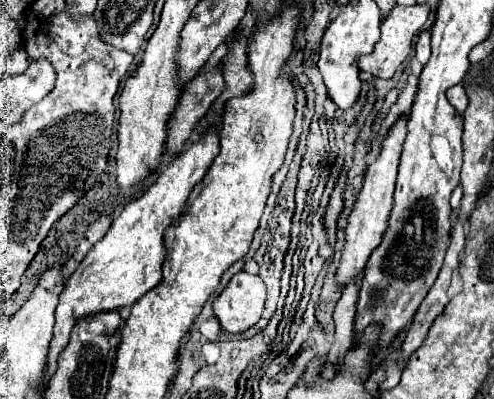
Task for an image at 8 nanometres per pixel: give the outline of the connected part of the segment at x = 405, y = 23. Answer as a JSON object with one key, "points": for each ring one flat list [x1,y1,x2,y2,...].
{"points":[[424,3,424,5,414,5,414,7,402,7,402,5,396,5,388,19,382,23,382,37,380,41,376,43,374,51,370,55,364,55,360,61,358,61,358,67,362,71,368,71,372,73,374,77,382,77,382,79,392,79,396,69,406,61,406,57,410,55,412,51,412,41,414,41,414,35,422,29,422,25,426,23,430,15,430,5]]}

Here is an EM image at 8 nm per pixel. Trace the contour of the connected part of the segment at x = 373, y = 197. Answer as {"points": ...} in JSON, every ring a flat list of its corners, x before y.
{"points":[[402,115,388,131,380,145,378,157,368,165,366,169,366,179,364,187,354,203,354,211,348,217,348,227,346,227,346,247,342,251,340,267,338,267,338,283,346,285,350,279,358,277,370,257,370,253,378,247,382,233,386,231,388,225,388,215,392,211,392,193,394,193,394,183,398,175,398,159,402,155,402,143,406,141,406,123,408,115]]}

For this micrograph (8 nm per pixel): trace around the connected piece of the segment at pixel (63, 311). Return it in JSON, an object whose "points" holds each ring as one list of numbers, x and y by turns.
{"points":[[208,127,182,155,178,155,158,177,156,181,148,187,148,191,144,195,140,195,138,199,130,201,124,205,122,213,114,219,112,227,108,229,108,233,104,235,102,241,98,241,88,255,84,257,84,261,78,265,78,269,70,275,70,281,66,283,62,295,60,295,60,303,56,307,56,325,54,325,54,339,50,343,50,353,48,353,48,367,46,367,46,381,52,377,52,373,56,371,56,359,60,355,60,351,68,345,70,339,70,329,76,323,76,319,98,313,98,311,114,311,114,309,122,309,126,305,136,303,144,293,148,293,152,287,156,287,162,279,162,265,166,259,166,245,164,245,164,231,168,225,172,225,180,215,182,209,186,205,186,199,192,193,192,187,196,187,204,175,208,173,212,161,216,159,220,151,220,129]]}

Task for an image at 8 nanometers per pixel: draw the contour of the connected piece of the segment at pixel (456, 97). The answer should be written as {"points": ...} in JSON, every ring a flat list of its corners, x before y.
{"points":[[456,85,456,87,448,89,446,95,448,95,450,105,452,105,458,113,464,113,464,109,466,109,466,105,468,105,468,97,466,97,466,93,464,93,464,87,462,87,462,85]]}

